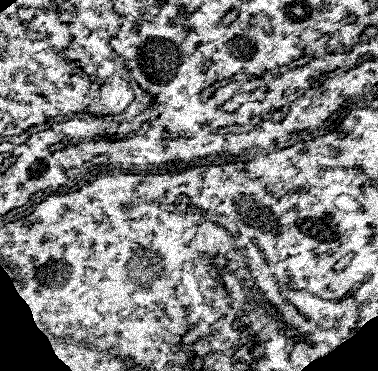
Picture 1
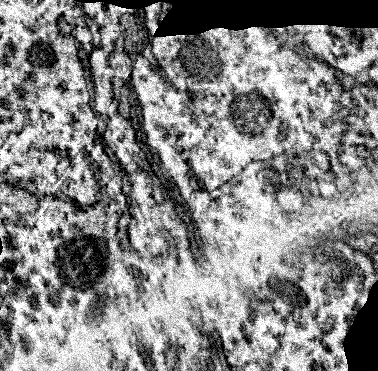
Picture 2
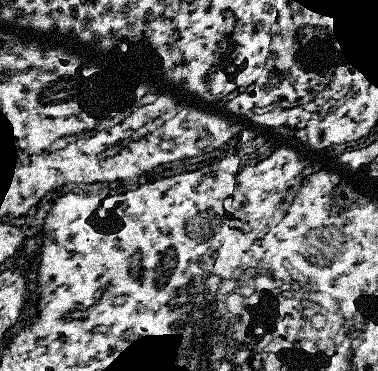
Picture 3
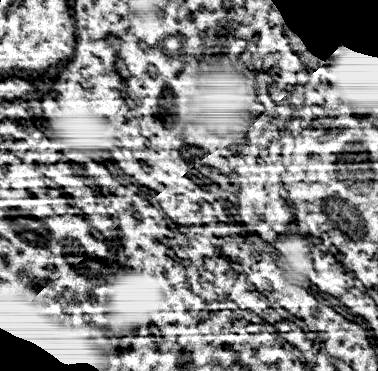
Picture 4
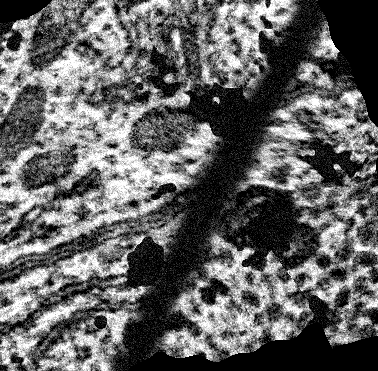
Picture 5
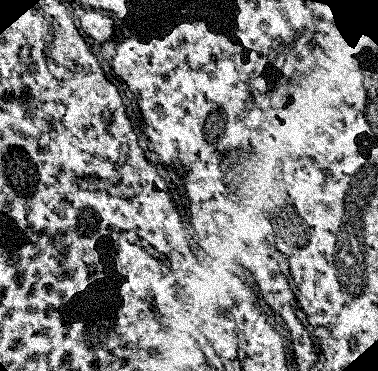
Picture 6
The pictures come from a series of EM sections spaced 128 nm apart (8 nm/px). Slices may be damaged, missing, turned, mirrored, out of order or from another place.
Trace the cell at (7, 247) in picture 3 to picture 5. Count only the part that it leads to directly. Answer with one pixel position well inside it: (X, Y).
(309, 72)

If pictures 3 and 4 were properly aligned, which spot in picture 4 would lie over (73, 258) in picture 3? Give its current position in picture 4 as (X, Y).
(80, 81)

